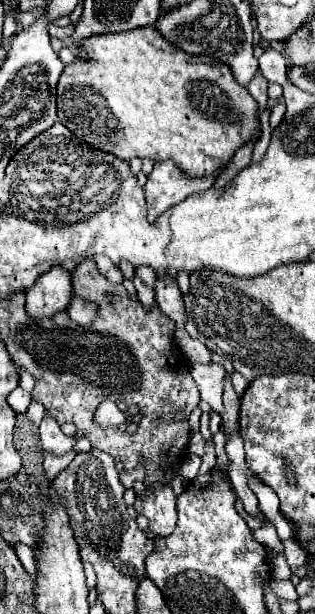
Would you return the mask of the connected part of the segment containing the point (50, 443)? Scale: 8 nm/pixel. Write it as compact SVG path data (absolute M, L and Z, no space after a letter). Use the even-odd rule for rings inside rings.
M46 415L40 423L40 441L42 441L44 449L54 455L64 455L64 453L72 451L76 445L76 441L72 437L66 437L60 431L60 425L56 425L54 417L50 417L50 415Z

